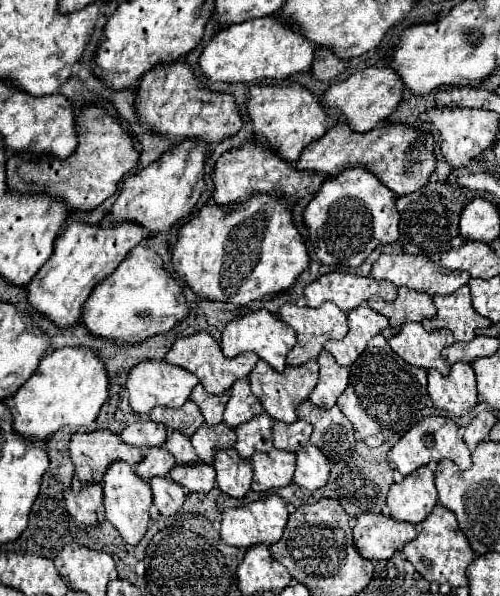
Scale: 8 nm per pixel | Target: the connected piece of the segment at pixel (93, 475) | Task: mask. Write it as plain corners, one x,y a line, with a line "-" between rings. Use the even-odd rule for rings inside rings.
111,431
73,433
69,443
69,455
75,465
75,477
79,483
101,483
107,467
115,461
137,465
143,459
143,451
121,443

